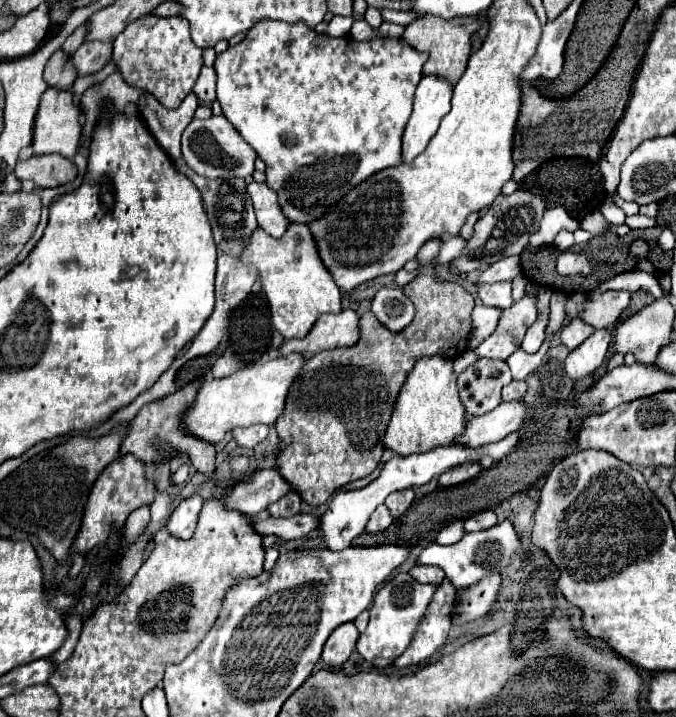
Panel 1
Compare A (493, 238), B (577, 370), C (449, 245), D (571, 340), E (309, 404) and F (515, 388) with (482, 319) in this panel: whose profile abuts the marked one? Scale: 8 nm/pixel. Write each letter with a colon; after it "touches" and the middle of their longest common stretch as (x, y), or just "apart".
A: apart
B: apart
C: apart
D: apart
E: touches (471, 327)
F: apart

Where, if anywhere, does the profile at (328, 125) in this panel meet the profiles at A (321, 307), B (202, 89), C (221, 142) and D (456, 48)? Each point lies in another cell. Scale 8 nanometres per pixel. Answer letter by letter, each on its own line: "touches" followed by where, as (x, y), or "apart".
A: touches (299, 223)
B: touches (215, 81)
C: touches (240, 135)
D: touches (416, 51)

